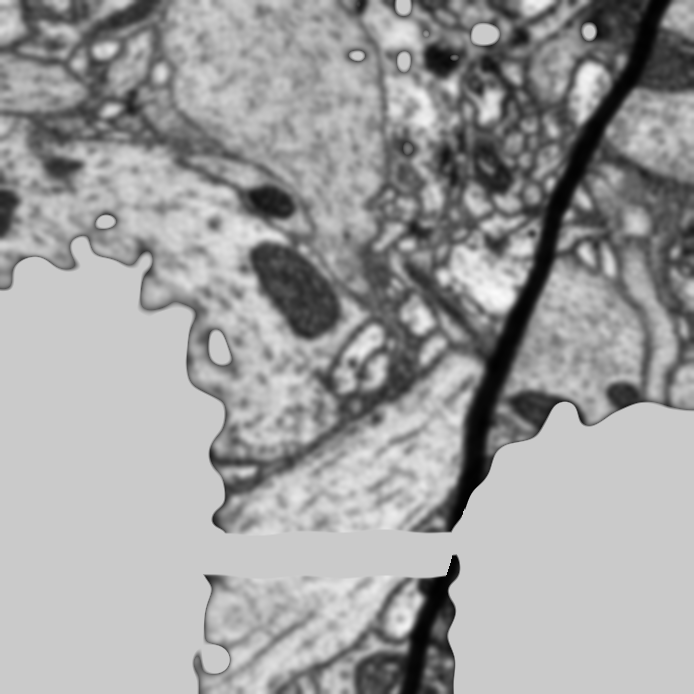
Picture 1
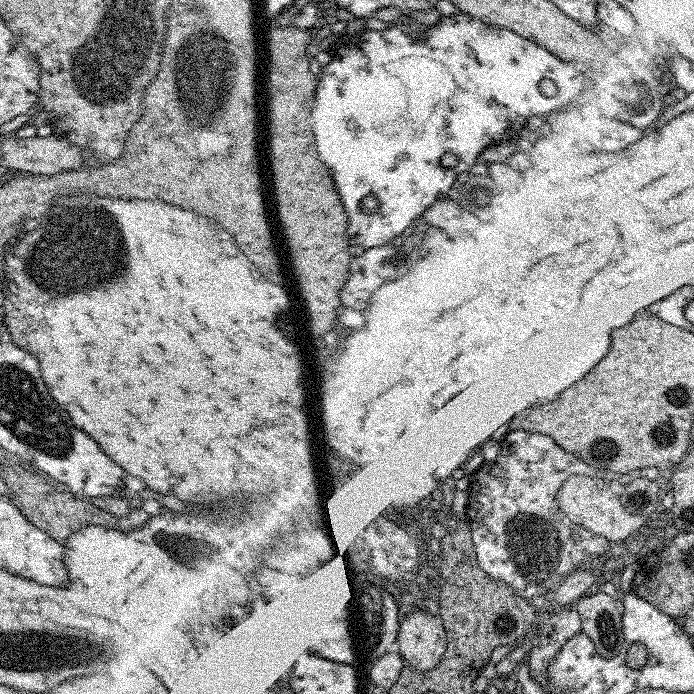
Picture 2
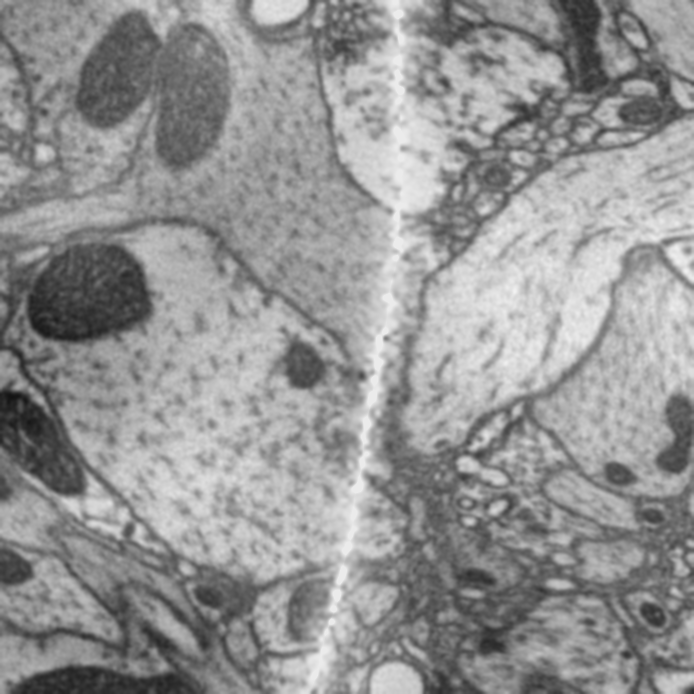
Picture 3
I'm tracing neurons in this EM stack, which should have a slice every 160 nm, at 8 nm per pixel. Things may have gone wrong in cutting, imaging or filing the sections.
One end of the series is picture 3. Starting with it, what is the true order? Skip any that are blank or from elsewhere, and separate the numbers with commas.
3, 2, 1

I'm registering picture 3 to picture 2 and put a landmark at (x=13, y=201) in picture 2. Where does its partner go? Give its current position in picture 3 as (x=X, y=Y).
(x=21, y=227)

